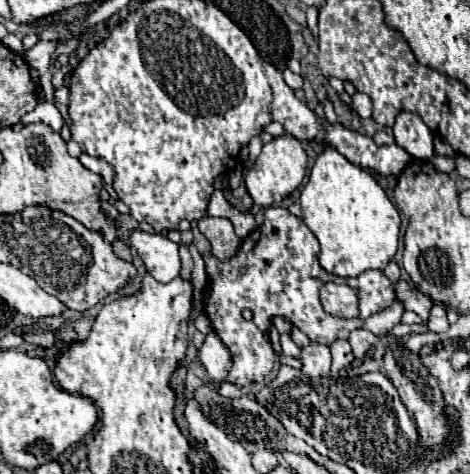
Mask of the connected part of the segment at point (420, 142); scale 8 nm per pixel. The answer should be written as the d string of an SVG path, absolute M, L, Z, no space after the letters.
M402 111L394 123L394 139L400 147L404 147L416 159L430 159L434 155L434 133L420 119L418 113Z

